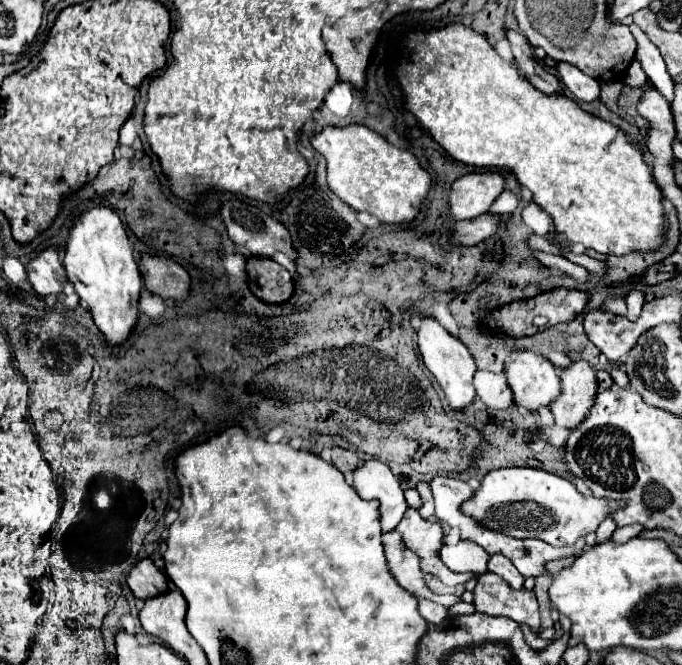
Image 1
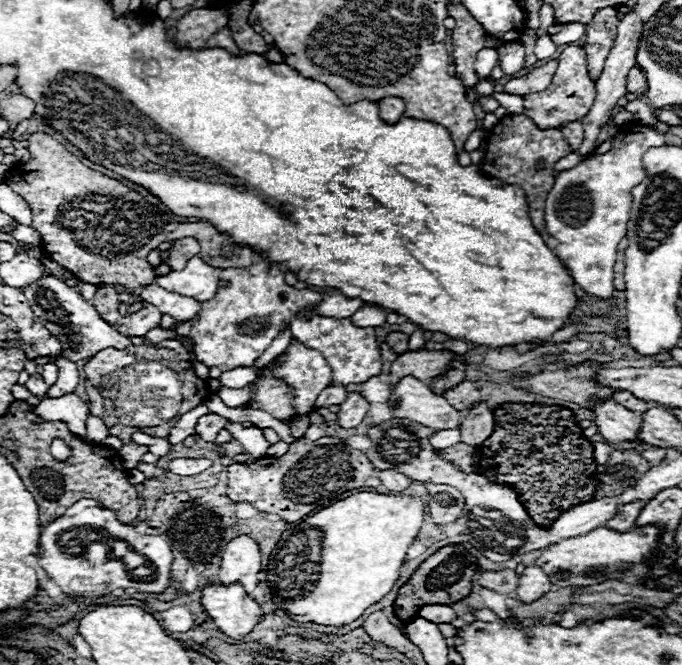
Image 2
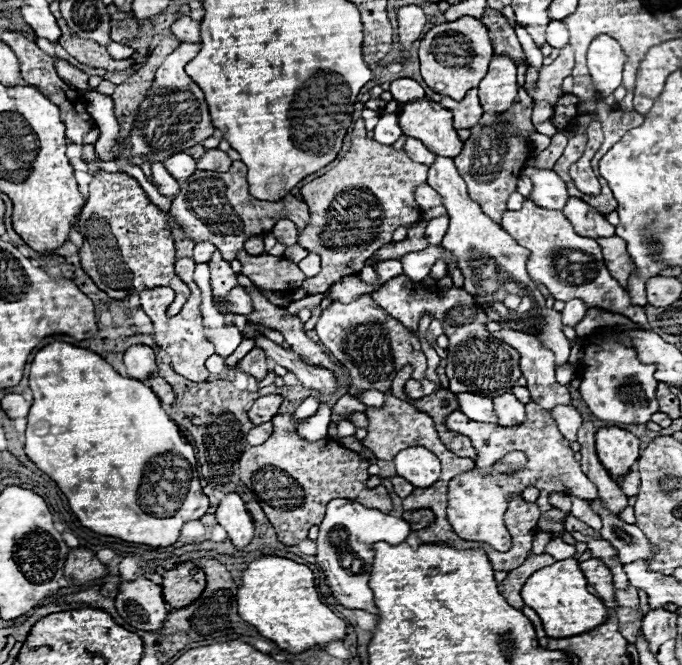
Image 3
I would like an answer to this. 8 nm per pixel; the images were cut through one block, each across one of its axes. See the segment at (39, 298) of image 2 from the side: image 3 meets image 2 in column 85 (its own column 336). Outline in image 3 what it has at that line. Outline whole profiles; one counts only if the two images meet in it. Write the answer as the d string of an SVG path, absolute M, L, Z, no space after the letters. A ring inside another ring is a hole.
M362 294L350 304L334 300L326 310L322 310L314 330L318 332L320 342L330 350L330 354L350 372L350 386L354 388L376 388L380 392L386 392L396 372L406 364L412 364L416 380L426 378L426 356L422 354L420 342L414 332L388 316L386 310L378 308L370 294Z

